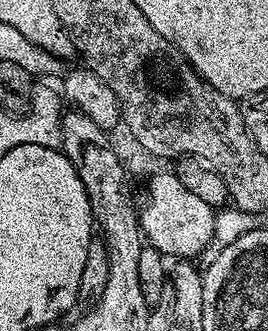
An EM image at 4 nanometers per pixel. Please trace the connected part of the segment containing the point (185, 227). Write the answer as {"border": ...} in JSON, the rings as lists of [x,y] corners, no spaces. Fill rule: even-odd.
{"border":[[[157,171],[147,178],[148,194],[144,197],[144,206],[139,206],[140,233],[151,248],[176,259],[196,259],[203,254],[214,235],[217,210],[202,203],[198,195],[186,191],[176,177],[175,172]]]}

